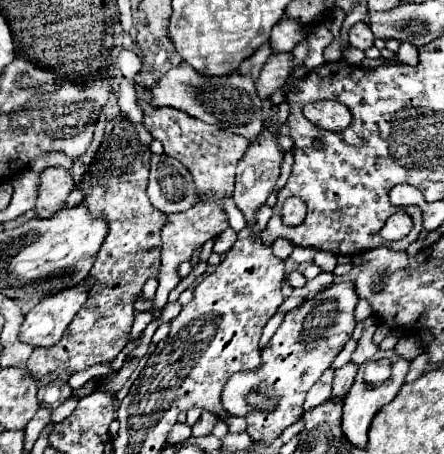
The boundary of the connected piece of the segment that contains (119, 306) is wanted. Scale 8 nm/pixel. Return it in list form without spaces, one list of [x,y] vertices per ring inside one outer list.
[[[124,116],[110,122],[110,132],[106,126],[100,150],[84,174],[84,180],[76,186],[86,194],[82,204],[88,206],[92,216],[106,216],[110,230],[88,274],[94,278],[94,286],[90,288],[86,304],[74,316],[56,346],[36,348],[28,360],[28,374],[40,382],[40,386],[54,380],[68,380],[74,372],[114,360],[126,346],[134,322],[132,298],[140,294],[150,276],[158,276],[162,250],[160,230],[166,224],[166,216],[154,216],[156,210],[146,196],[152,158],[150,142],[152,134],[142,124],[132,124]]]

